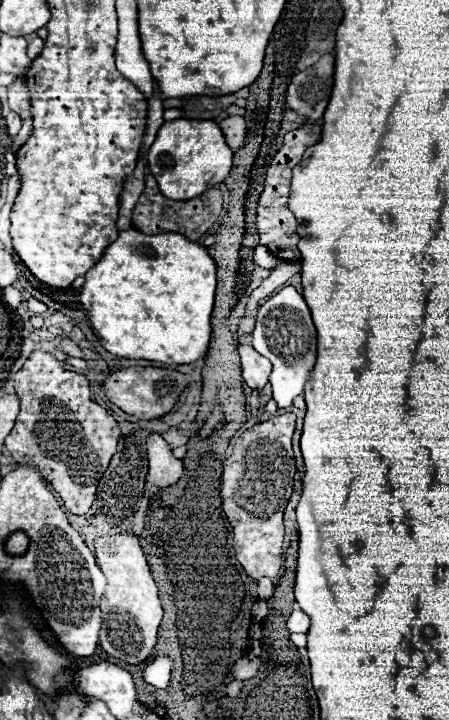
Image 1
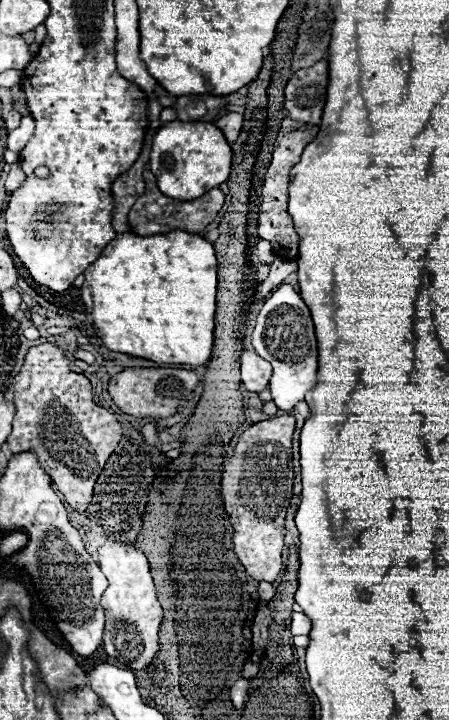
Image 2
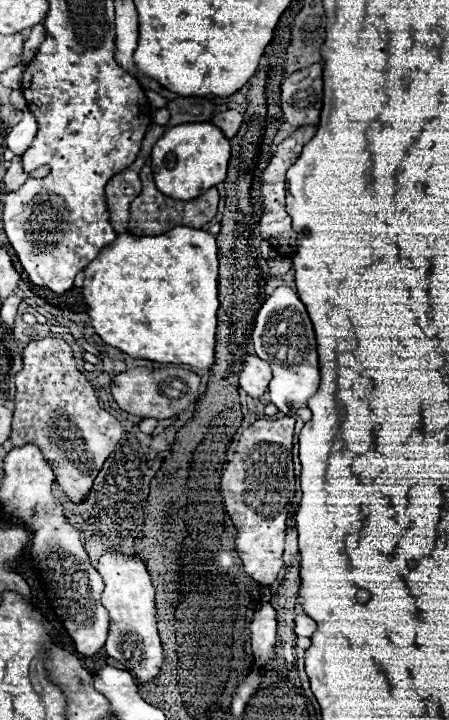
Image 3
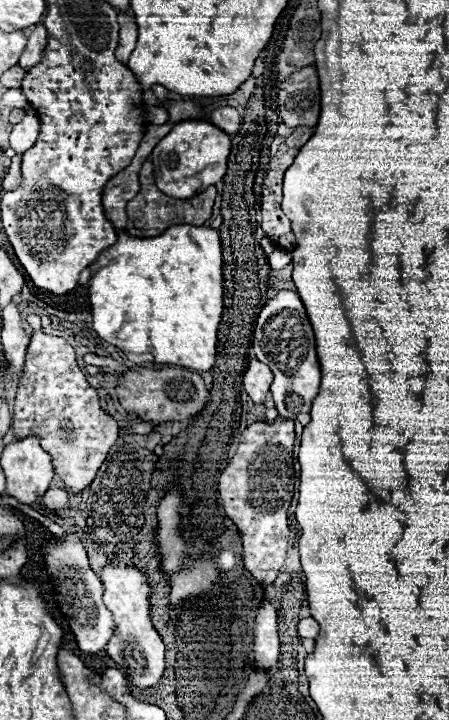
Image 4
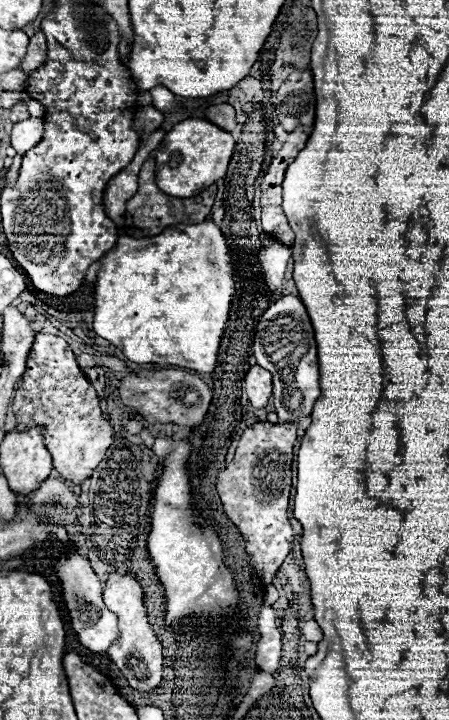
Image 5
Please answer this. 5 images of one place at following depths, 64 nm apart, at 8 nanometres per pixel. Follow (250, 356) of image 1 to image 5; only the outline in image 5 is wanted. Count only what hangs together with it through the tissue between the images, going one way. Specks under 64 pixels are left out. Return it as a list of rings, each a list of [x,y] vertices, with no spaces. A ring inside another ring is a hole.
[[[252,366],[246,374],[246,394],[254,408],[264,408],[272,396],[272,376],[260,366]]]

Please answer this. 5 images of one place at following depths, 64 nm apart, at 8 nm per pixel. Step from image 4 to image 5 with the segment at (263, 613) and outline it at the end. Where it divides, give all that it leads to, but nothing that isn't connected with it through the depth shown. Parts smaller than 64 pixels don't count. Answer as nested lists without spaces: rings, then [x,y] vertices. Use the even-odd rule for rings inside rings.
[[[264,606],[258,618],[260,640],[256,642],[256,664],[260,670],[270,672],[270,674],[274,674],[280,668],[280,658],[282,658],[280,632],[274,620],[276,620],[274,610],[270,606]]]

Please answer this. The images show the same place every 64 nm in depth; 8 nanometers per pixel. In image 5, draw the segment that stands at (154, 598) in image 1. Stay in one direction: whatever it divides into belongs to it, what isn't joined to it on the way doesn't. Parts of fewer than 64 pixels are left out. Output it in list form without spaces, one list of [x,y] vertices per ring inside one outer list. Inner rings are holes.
[[[110,574],[104,586],[104,604],[110,612],[118,616],[120,638],[108,648],[110,660],[120,668],[128,684],[138,692],[148,692],[158,688],[162,682],[162,646],[148,624],[146,606],[142,602],[142,588],[132,574]]]

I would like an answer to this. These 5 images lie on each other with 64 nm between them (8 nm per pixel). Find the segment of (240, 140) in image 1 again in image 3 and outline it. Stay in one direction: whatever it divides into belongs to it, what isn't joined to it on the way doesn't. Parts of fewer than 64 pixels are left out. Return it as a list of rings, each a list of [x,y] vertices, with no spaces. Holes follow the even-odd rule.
[[[236,110],[218,112],[218,114],[214,114],[212,124],[216,124],[226,134],[226,138],[234,138],[234,134],[238,132],[238,128],[242,124],[242,114]]]

